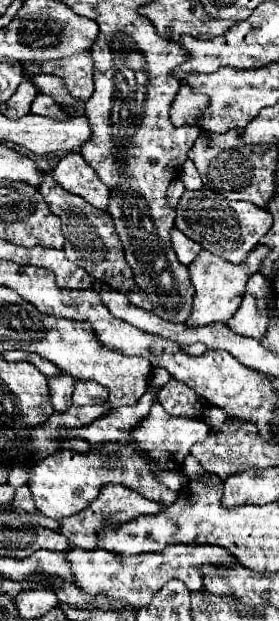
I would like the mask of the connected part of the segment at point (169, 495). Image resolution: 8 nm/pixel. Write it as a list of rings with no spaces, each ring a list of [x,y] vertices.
[[[155,401],[147,413],[147,419],[143,419],[143,423],[131,431],[131,439],[127,443],[97,443],[91,445],[87,453],[61,449],[31,469],[27,485],[31,489],[35,507],[51,519],[63,519],[83,511],[105,485],[123,485],[131,491],[137,491],[149,501],[169,507],[175,503],[177,491],[163,487],[163,483],[151,475],[149,463],[155,463],[167,471],[181,471],[183,459],[189,455],[191,445],[195,445],[195,441],[207,439],[207,435],[209,427],[205,421],[169,415],[161,403]]]

